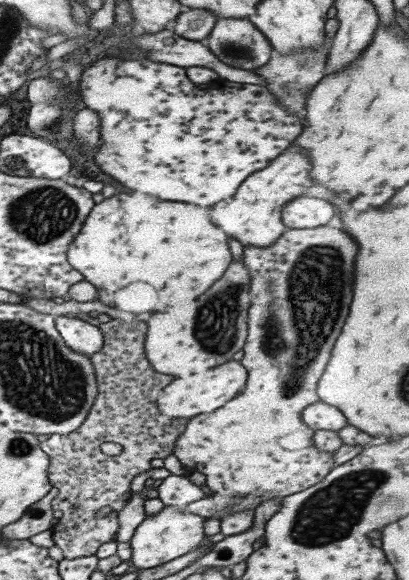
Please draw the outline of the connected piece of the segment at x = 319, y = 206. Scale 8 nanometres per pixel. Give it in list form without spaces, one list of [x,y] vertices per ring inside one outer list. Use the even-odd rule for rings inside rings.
[[[299,196],[288,202],[282,210],[282,221],[287,229],[326,230],[326,225],[335,216],[335,208],[315,197]]]

